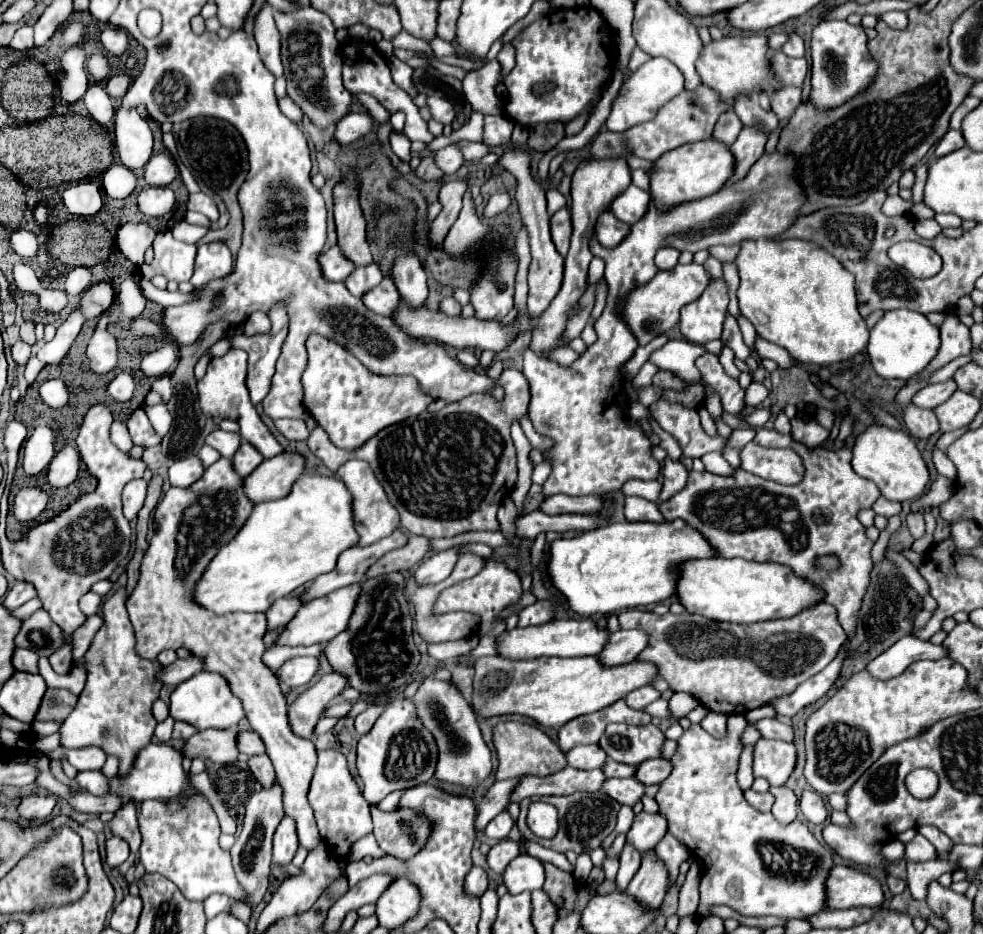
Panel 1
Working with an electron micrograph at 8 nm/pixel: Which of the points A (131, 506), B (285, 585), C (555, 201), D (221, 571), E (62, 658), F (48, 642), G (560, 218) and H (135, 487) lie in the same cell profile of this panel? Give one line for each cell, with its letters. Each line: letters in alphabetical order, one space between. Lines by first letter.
A H
B D
C
E
F
G

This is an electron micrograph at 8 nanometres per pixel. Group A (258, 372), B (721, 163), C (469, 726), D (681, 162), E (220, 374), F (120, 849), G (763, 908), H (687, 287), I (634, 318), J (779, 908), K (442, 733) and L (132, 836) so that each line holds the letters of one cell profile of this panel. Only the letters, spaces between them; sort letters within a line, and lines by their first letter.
A
B D
C K
E
F
G J
H I
L

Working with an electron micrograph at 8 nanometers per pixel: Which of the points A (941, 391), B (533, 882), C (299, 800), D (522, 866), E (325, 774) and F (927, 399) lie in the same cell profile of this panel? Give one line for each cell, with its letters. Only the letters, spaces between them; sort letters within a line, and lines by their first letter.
A F
B D
C
E

